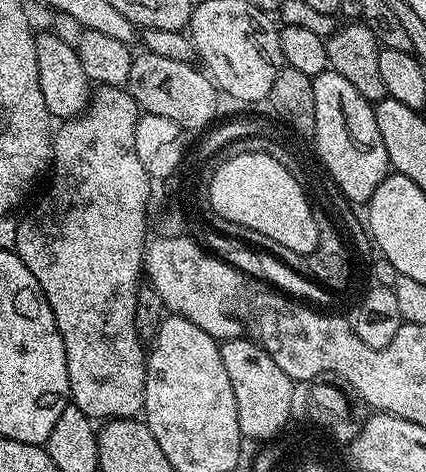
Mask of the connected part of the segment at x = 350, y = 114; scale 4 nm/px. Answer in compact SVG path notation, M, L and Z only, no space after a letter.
M332 70L313 77L313 89L319 151L325 156L326 166L333 169L335 187L350 205L368 205L379 190L379 182L391 172L387 146L383 146L379 126L375 126L374 105L343 74Z

